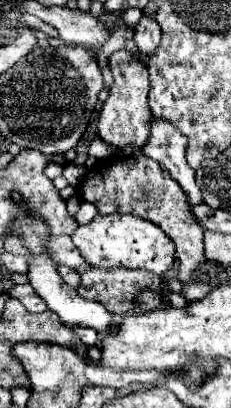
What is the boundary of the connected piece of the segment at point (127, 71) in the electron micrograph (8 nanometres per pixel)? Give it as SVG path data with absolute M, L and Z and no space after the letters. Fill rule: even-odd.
M128 51L112 53L110 69L114 75L114 85L110 87L110 95L100 111L98 137L114 149L124 149L128 145L144 147L144 143L148 143L152 123L152 111L148 107L148 91L150 91L148 69L136 55L130 55Z

